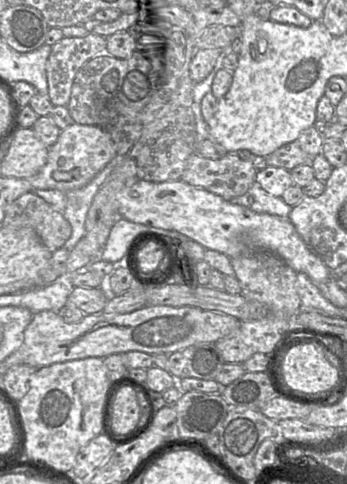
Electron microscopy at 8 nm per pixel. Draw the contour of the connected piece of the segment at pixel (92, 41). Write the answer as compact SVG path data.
M98 34L64 37L52 45L46 63L47 95L54 106L67 106L74 123L94 125L107 131L117 155L127 154L140 139L144 128L155 118L148 108L162 95L166 66L165 49L143 49L130 57L114 57L107 53L107 38Z

